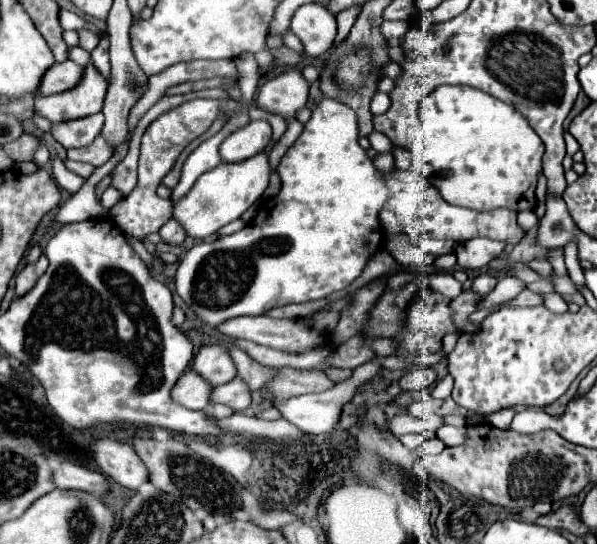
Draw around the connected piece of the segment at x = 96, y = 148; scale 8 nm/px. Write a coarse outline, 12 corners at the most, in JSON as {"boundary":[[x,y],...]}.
{"boundary":[[103,136],[67,152],[69,160],[103,166],[113,156]]}

